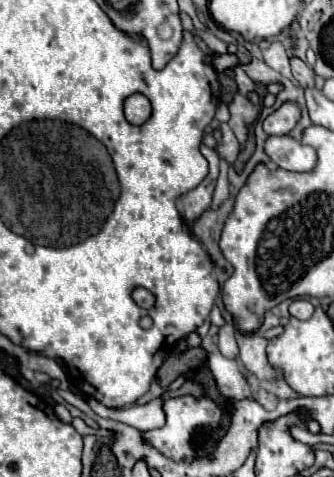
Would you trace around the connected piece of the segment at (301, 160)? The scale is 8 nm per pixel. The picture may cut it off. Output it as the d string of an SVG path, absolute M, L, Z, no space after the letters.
M288 135L268 137L266 153L272 157L274 165L290 171L308 171L316 165L316 151Z

